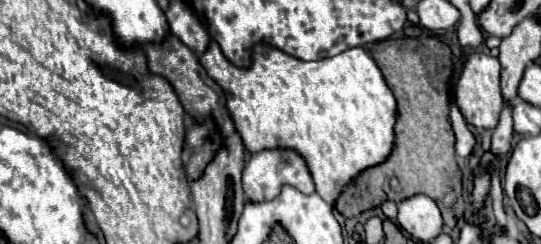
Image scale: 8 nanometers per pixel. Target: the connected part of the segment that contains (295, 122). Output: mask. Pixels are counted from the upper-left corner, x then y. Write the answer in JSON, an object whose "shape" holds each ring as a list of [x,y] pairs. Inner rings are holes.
{"shape":[[[212,41],[210,51],[200,57],[200,63],[208,75],[226,91],[226,107],[232,115],[236,131],[242,137],[244,149],[258,153],[264,149],[294,149],[298,151],[308,171],[314,179],[316,193],[334,207],[340,193],[350,185],[350,181],[366,171],[368,167],[384,163],[394,149],[394,123],[396,123],[396,99],[388,89],[378,65],[363,47],[348,49],[336,57],[324,57],[318,61],[300,61],[292,55],[282,53],[266,43],[260,43],[252,51],[250,69],[234,67]]]}

